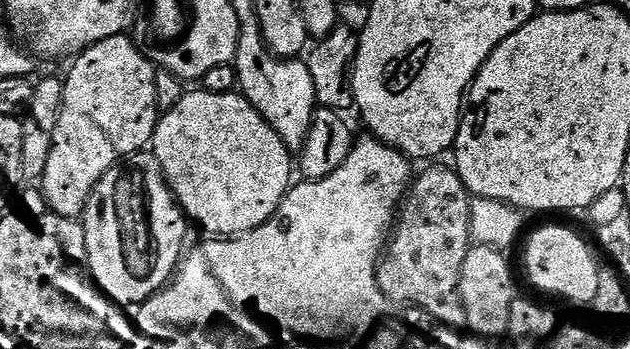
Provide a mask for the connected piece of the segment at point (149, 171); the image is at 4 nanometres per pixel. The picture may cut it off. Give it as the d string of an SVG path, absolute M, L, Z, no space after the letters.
M154 153L132 154L130 158L124 158L123 161L115 163L113 168L109 168L109 172L105 172L105 176L101 176L101 180L93 188L81 221L87 249L85 266L91 275L91 281L111 301L118 302L124 308L138 307L164 289L184 257L183 241L187 238L189 219L182 206L176 202Z

